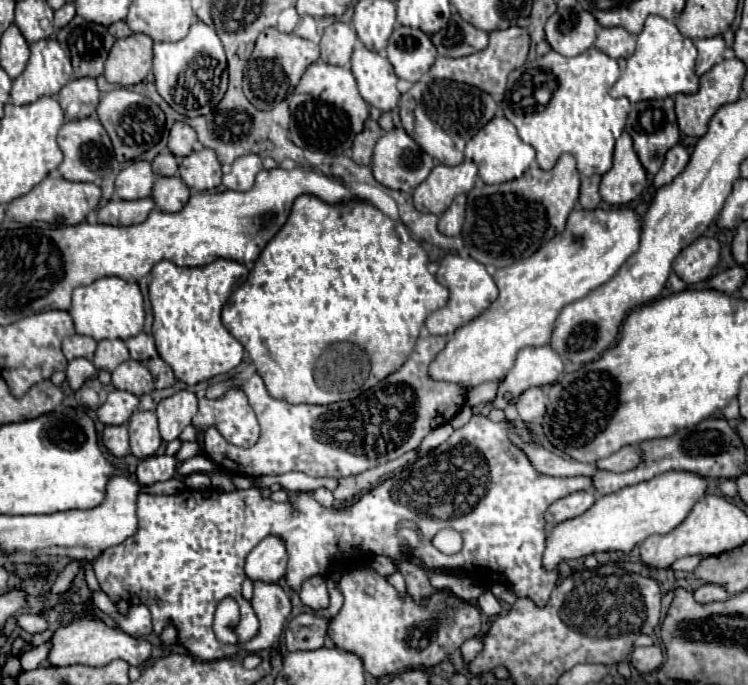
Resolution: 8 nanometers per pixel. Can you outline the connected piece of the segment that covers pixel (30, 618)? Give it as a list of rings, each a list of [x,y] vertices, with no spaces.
[[[20,614],[18,616],[18,626],[22,626],[26,632],[30,634],[38,634],[38,632],[44,632],[50,622],[44,618],[44,616],[36,616],[36,614]]]

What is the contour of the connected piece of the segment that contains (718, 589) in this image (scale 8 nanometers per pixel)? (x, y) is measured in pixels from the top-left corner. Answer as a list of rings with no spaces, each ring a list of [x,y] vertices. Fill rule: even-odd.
[[[704,584],[700,586],[696,592],[694,592],[694,598],[700,602],[700,604],[710,604],[710,602],[722,602],[728,598],[726,590],[722,586],[716,586],[716,584]]]

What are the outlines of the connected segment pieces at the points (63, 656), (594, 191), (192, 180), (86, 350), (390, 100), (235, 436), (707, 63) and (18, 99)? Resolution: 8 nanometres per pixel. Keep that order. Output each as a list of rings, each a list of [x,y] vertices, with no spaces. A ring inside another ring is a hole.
[[[90,612],[66,626],[60,626],[50,638],[52,648],[48,652],[50,666],[70,666],[70,664],[86,664],[86,666],[106,666],[112,660],[126,660],[132,666],[140,666],[150,656],[150,644],[144,638],[132,638],[130,634],[106,626],[102,620],[92,620]]]
[[[582,176],[580,184],[580,206],[586,210],[594,210],[600,204],[600,176]]]
[[[210,148],[192,152],[180,162],[180,178],[186,186],[196,190],[214,190],[222,182],[222,168],[218,156]]]
[[[74,334],[74,336],[68,336],[64,342],[62,342],[62,352],[68,360],[74,360],[74,358],[88,358],[92,360],[94,352],[96,352],[96,340],[90,338],[90,336],[82,336],[82,334]]]
[[[362,44],[356,46],[352,54],[352,72],[356,76],[360,96],[370,106],[380,112],[388,112],[398,106],[398,76],[388,60],[388,45],[384,52],[372,52]]]
[[[234,388],[218,400],[200,398],[200,410],[192,424],[198,430],[208,426],[218,426],[220,434],[234,446],[252,446],[258,440],[260,426],[256,422],[254,410],[250,408],[242,390]]]
[[[714,36],[714,38],[698,38],[694,40],[694,46],[698,50],[695,72],[698,76],[702,76],[706,70],[710,70],[714,64],[722,60],[722,50],[726,44],[722,36]]]
[[[46,38],[46,40],[38,40],[30,46],[30,60],[26,70],[12,80],[12,104],[22,106],[22,104],[32,104],[36,102],[40,96],[54,96],[62,90],[62,86],[66,86],[70,80],[74,80],[74,72],[72,72],[72,64],[70,58],[66,56],[66,52],[60,48],[60,44],[54,38]]]

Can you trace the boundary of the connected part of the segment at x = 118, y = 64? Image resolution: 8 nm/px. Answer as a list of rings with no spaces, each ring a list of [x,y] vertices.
[[[130,34],[114,42],[106,60],[104,78],[118,86],[132,86],[142,82],[152,70],[154,40],[146,34]]]

